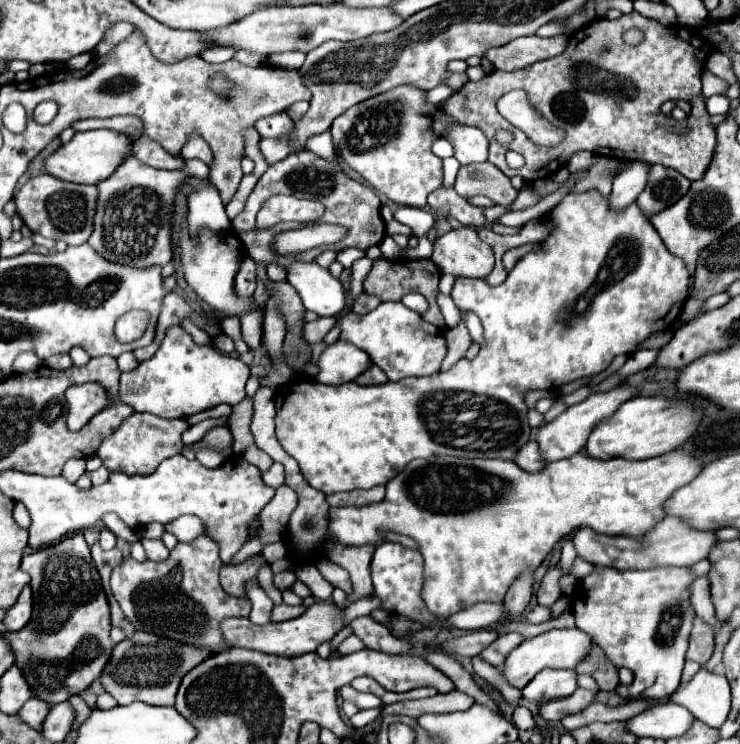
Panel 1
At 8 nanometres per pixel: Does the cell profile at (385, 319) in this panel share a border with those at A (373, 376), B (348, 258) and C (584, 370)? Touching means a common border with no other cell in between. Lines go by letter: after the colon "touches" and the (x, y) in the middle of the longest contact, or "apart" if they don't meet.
A: touches (381, 370)
B: apart
C: touches (414, 376)

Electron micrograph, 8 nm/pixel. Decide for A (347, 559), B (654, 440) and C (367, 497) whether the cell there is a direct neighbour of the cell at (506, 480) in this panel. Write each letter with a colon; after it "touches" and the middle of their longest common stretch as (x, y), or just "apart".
A: touches (350, 545)
B: touches (627, 459)
C: touches (364, 504)

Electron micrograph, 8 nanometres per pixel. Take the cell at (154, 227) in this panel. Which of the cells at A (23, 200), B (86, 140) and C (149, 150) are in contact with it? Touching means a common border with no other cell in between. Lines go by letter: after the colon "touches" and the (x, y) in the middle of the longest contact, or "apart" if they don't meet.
A: touches (94, 213)
B: touches (113, 171)
C: touches (143, 161)

